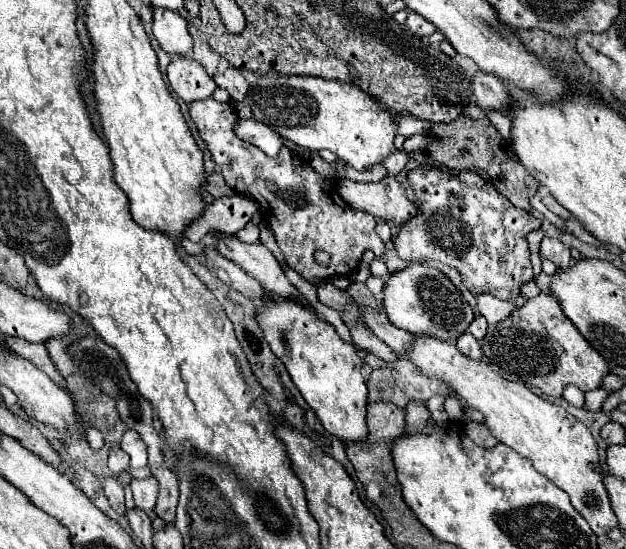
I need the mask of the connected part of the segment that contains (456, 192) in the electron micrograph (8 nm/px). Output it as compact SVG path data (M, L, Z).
M415 167L409 173L409 183L415 189L415 201L421 205L421 213L403 225L399 237L395 239L395 249L399 257L409 261L441 261L445 265L455 267L473 295L489 293L497 299L519 297L521 285L533 279L527 249L527 233L539 229L541 219L517 207L511 207L511 203L503 195L499 195L499 191L495 191L495 187L475 171Z

